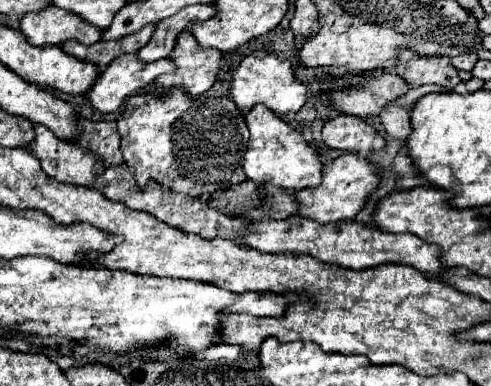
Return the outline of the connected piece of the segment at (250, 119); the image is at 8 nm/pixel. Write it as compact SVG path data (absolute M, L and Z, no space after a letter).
M264 105L252 107L246 115L246 123L250 129L248 151L244 155L244 171L254 183L270 183L292 191L302 191L306 187L318 187L322 183L322 161L318 149L312 147L300 131L292 125L284 123L278 115L274 115Z

